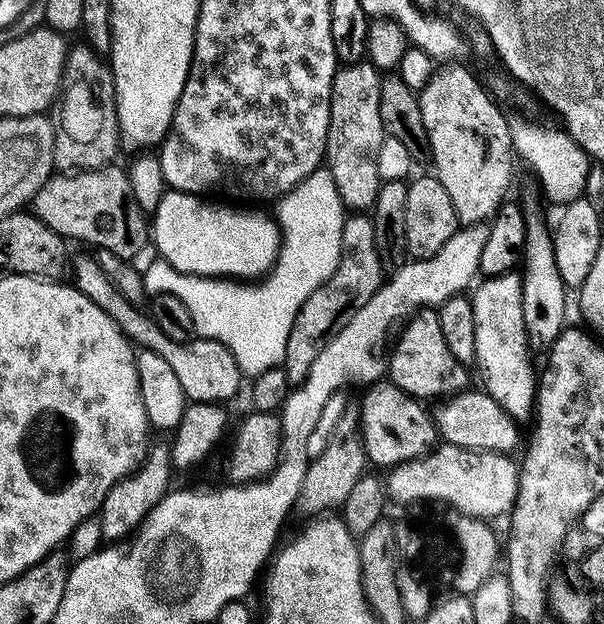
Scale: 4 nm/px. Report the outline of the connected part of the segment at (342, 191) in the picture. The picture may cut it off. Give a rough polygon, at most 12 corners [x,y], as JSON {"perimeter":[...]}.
{"perimeter":[[341,66],[330,93],[326,170],[345,208],[378,197],[381,72]]}

